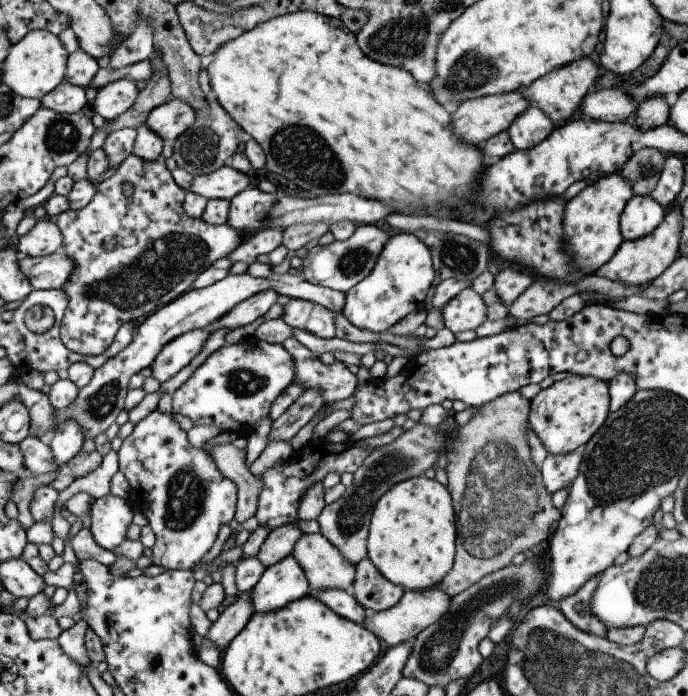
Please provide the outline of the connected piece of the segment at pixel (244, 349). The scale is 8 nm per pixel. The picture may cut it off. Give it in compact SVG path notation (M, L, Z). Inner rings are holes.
M247 337L232 345L223 345L213 351L192 373L191 376L171 395L172 412L187 416L195 425L217 426L220 433L241 433L249 431L254 424L269 414L273 400L292 384L296 368L292 356L281 343L268 343L257 337Z

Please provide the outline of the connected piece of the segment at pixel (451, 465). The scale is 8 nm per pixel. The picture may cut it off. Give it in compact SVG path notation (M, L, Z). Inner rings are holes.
M517 391L512 393L505 393L504 395L494 398L492 401L481 405L481 410L467 424L458 426L458 429L452 437L452 450L447 451L446 459L446 475L448 483L445 486L449 493L450 499L452 500L452 507L455 513L456 522L454 523L455 528L455 550L452 567L445 573L445 576L438 582L437 588L443 591L447 596L452 597L453 595L459 594L466 588L469 588L471 584L475 584L483 575L495 572L505 565L511 563L511 558L518 552L525 552L529 550L531 546L539 544L539 542L546 540L547 532L549 532L549 526L553 522L558 522L560 517L560 510L553 507L551 503L551 495L545 490L543 481L541 480L541 473L535 468L535 465L531 462L529 453L529 447L526 441L525 431L529 424L528 412L530 411L530 401L522 398Z

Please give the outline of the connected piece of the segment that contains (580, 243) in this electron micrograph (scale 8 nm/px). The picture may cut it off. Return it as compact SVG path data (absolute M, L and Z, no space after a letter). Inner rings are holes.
M619 172L609 173L596 179L593 184L581 189L565 203L562 216L564 228L564 249L573 257L576 269L585 274L593 274L605 264L623 240L620 233L619 217L625 203L633 196L630 184Z

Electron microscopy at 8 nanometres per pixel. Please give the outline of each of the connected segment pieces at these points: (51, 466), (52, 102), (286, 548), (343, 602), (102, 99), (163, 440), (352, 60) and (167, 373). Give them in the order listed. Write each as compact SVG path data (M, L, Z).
M29 434L17 444L24 458L24 468L27 474L47 474L65 471L65 464L59 466L52 461L52 452L45 440Z
M61 80L52 91L39 100L40 106L56 113L78 113L87 103L84 88Z
M297 520L270 530L256 554L265 568L292 553L297 539L303 534L296 522Z
M324 589L323 591L309 591L309 595L317 597L327 608L336 612L339 616L358 625L364 624L367 612L346 591L341 589Z
M117 79L108 82L105 86L98 88L92 108L105 121L111 120L125 112L134 103L138 92L135 81Z
M151 411L134 424L131 434L122 440L118 456L118 471L125 475L131 488L131 496L137 501L138 510L145 516L155 541L151 549L151 565L163 566L164 570L189 571L211 548L217 531L234 518L236 486L226 479L203 450L187 442L185 431L179 428L171 416Z
M295 11L286 15L281 15L271 20L265 21L263 24L258 24L255 28L240 34L237 38L230 40L228 43L222 44L213 54L213 60L206 67L206 73L208 74L209 84L211 91L214 92L216 101L221 105L221 108L225 109L225 112L261 147L261 150L265 155L264 167L273 172L273 174L281 174L291 180L297 188L312 192L316 197L325 195L327 193L351 193L352 195L361 197L362 199L376 200L386 207L389 207L393 213L405 214L407 216L421 215L421 216L435 216L435 218L461 218L461 216L471 216L471 204L469 200L473 198L475 190L477 190L477 180L479 180L479 166L483 168L483 160L479 158L482 156L482 152L479 150L480 146L472 145L463 140L457 140L457 136L454 135L452 129L452 120L450 114L434 99L433 93L423 88L417 87L416 80L409 72L404 71L402 68L397 68L391 65L379 64L379 62L373 62L368 56L365 56L356 43L355 35L349 32L342 24L340 20L330 19L323 15L317 14L313 11Z
M195 329L184 332L164 344L148 366L151 370L150 376L158 383L169 380L181 368L189 364L208 336L209 333L205 329Z

